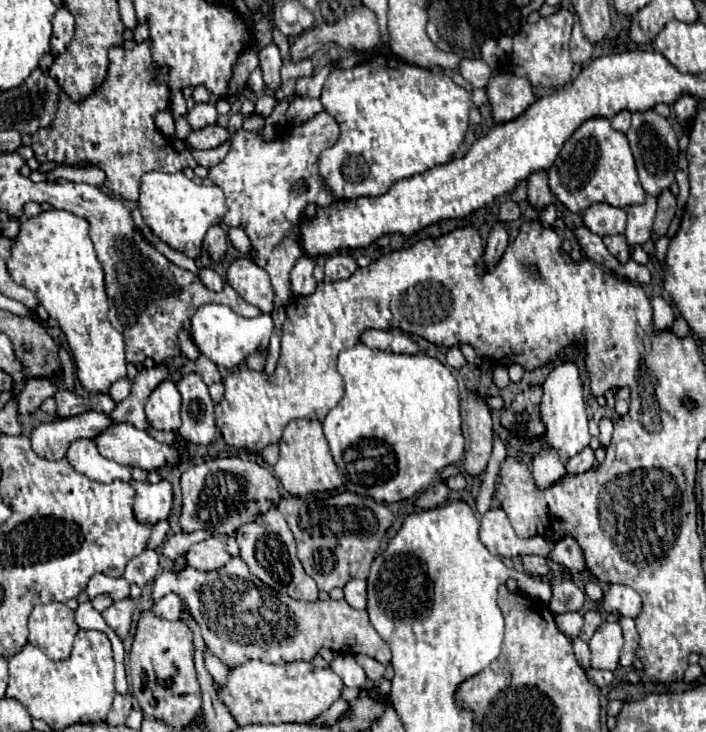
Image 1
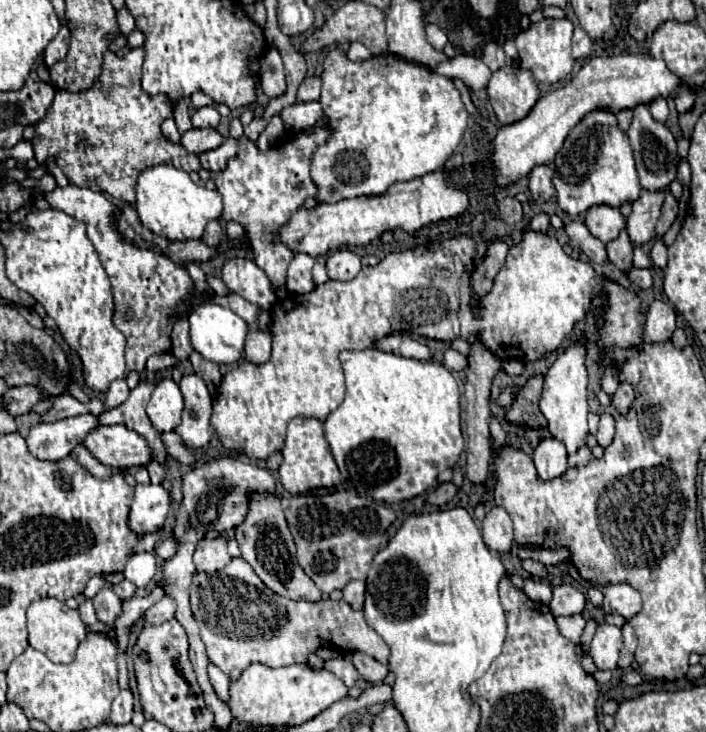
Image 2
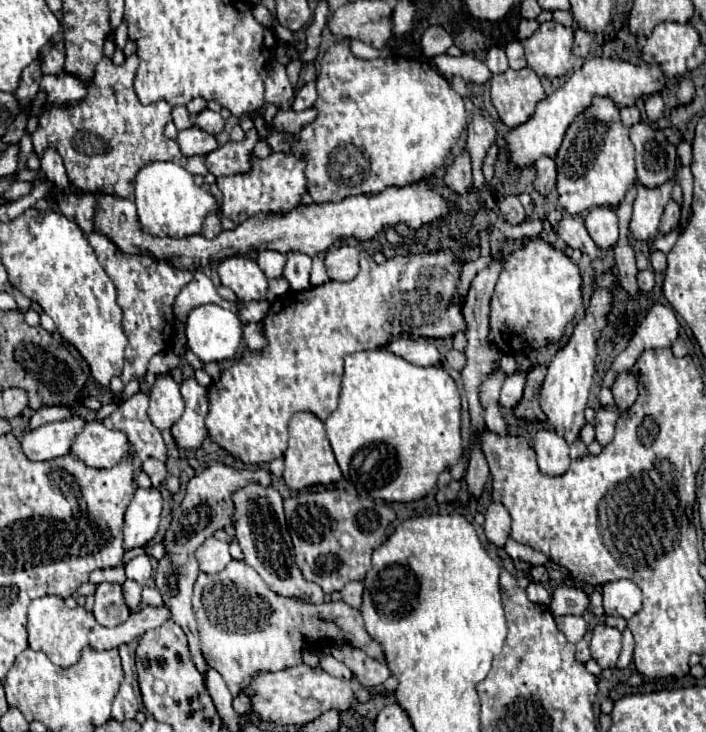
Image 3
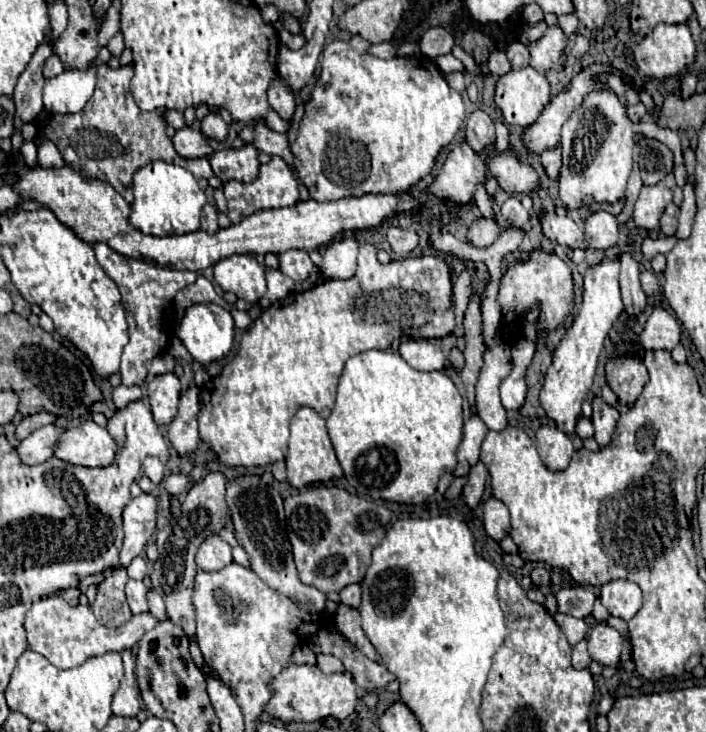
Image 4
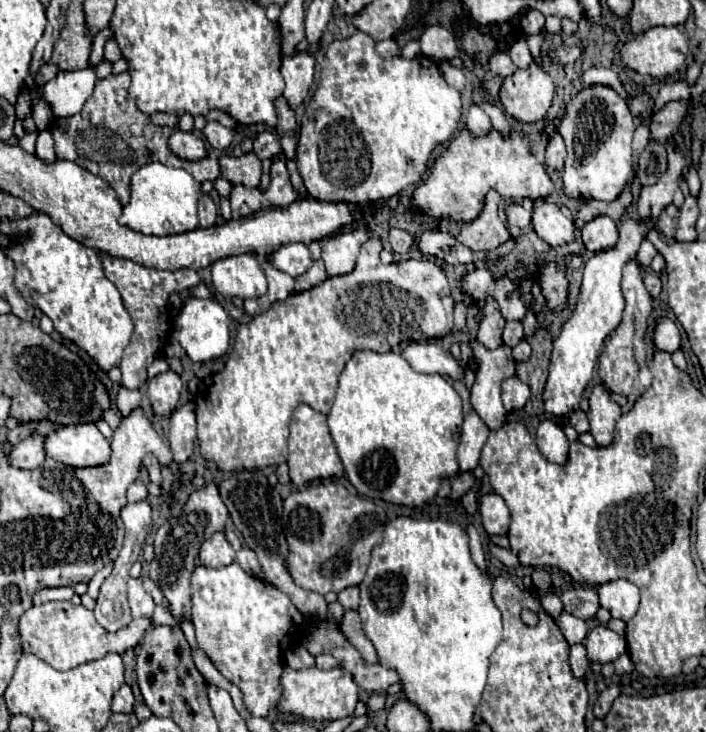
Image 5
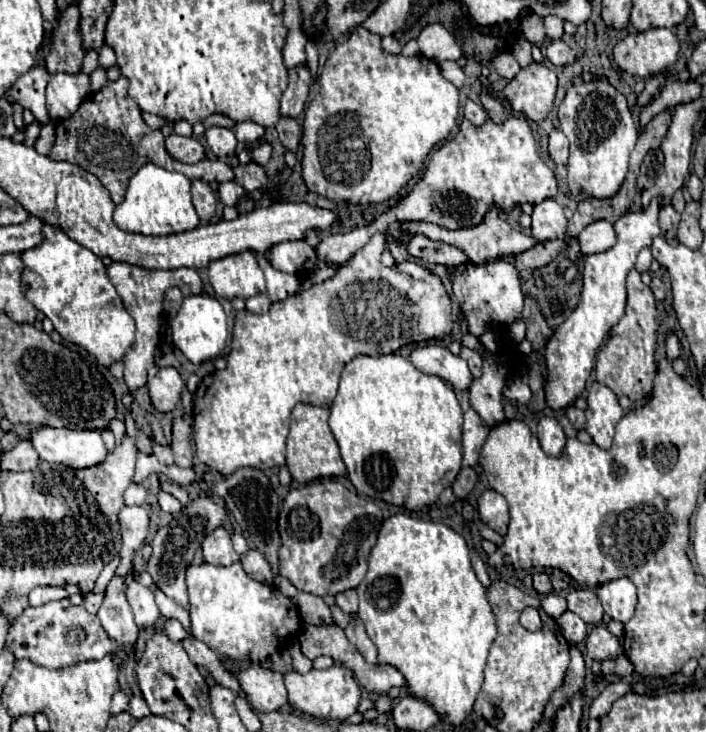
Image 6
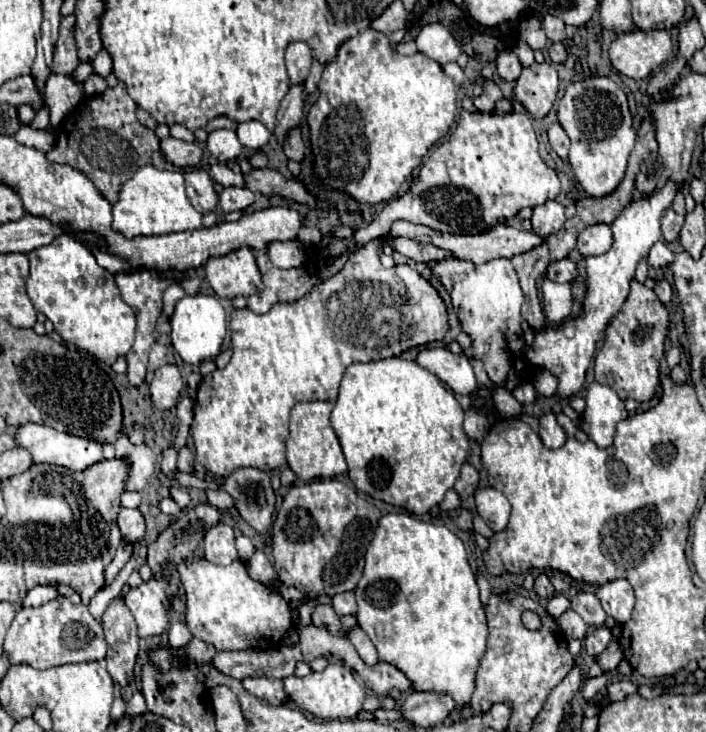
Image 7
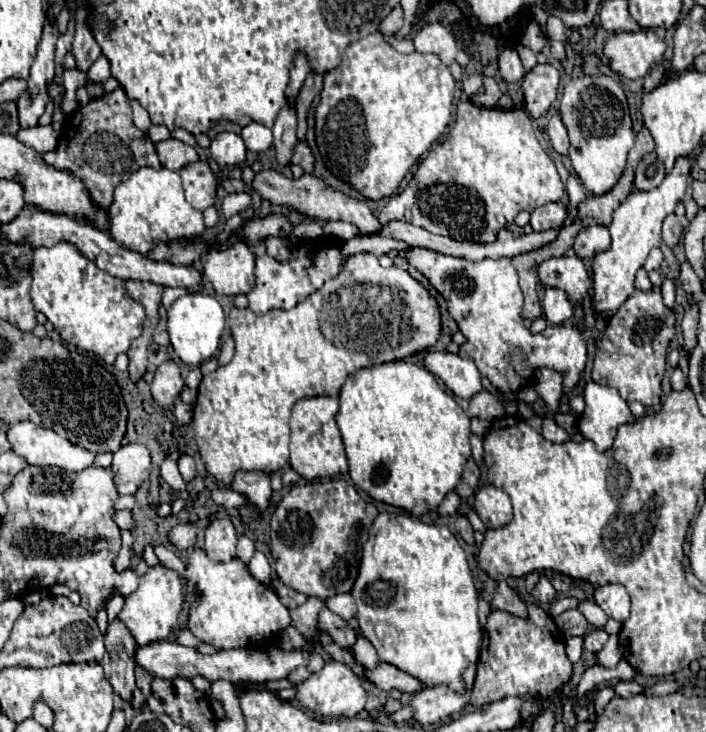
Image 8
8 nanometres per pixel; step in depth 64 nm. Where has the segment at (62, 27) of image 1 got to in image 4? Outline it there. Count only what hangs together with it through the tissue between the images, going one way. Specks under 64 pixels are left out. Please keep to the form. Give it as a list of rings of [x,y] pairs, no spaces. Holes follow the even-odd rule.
[[[52,54],[52,56],[46,60],[46,64],[44,64],[44,78],[54,78],[54,76],[58,76],[58,74],[62,74],[62,72],[64,72],[64,66],[62,66],[60,58],[58,58],[56,54]]]

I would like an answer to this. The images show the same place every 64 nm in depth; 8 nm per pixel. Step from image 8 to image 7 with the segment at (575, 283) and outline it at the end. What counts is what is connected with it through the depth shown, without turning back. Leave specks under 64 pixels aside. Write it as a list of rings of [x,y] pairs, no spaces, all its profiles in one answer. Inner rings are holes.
[[[562,258],[558,262],[552,262],[546,268],[546,278],[554,282],[574,282],[576,278],[576,264],[570,258]]]

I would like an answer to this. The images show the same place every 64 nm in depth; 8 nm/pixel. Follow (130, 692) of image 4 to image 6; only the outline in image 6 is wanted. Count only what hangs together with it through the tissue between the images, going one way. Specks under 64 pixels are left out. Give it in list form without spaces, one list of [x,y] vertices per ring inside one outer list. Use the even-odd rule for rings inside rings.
[[[118,690],[116,694],[114,694],[114,698],[112,698],[110,712],[111,714],[120,714],[120,712],[127,711],[128,702],[130,702],[130,696],[126,694],[126,692],[122,692],[122,690]]]

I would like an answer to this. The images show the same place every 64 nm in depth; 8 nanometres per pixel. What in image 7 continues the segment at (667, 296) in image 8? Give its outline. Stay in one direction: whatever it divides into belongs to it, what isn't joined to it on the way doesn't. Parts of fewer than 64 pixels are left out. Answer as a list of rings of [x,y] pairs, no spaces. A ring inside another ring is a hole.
[[[662,278],[662,280],[656,280],[656,286],[654,286],[654,292],[658,296],[658,300],[662,304],[668,304],[670,298],[672,298],[672,286]]]

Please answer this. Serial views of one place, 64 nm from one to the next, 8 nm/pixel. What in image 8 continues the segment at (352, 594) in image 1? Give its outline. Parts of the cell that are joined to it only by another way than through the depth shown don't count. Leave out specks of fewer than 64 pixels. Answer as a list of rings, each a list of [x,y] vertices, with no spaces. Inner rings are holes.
[[[336,594],[336,596],[328,598],[326,606],[344,620],[350,620],[356,616],[356,602],[350,594]]]

